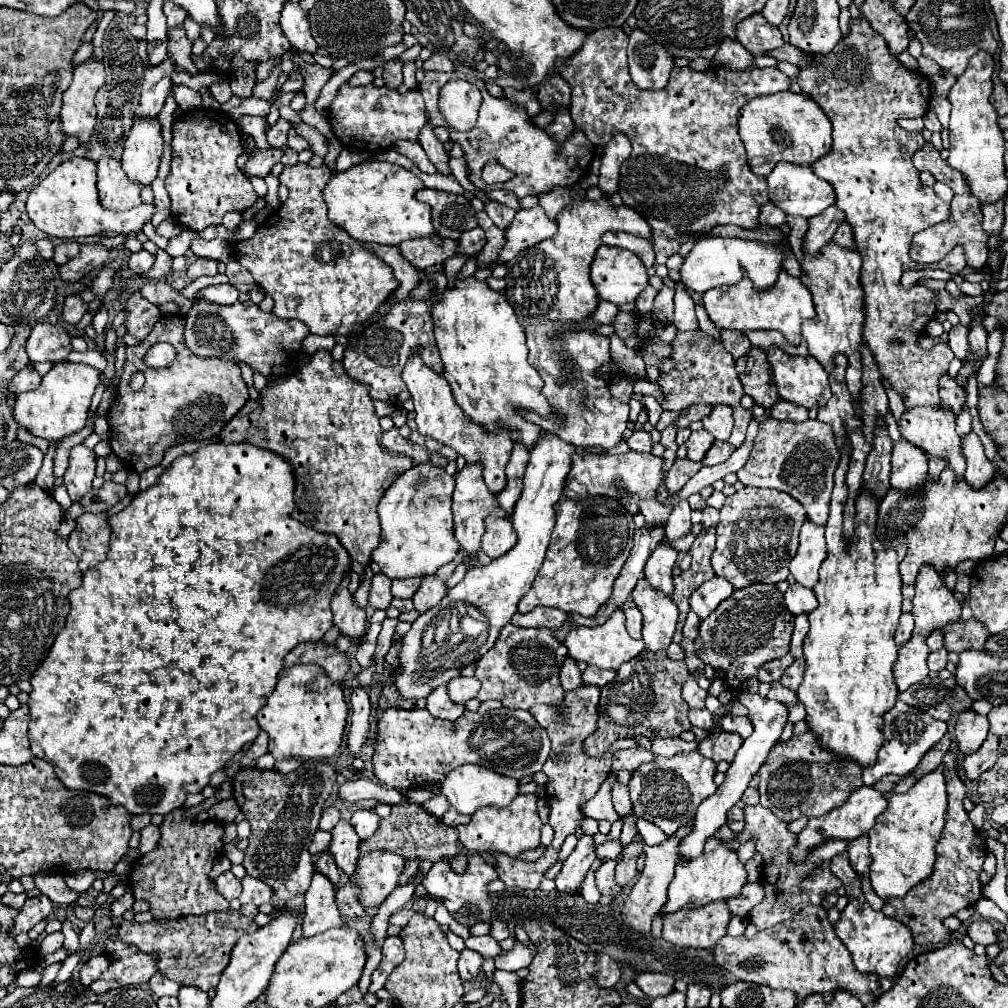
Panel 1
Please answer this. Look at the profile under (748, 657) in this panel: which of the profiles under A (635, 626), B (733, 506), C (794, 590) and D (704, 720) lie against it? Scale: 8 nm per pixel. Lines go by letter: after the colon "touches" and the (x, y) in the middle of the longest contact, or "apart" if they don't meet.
A: apart
B: touches (754, 584)
C: touches (786, 606)
D: apart

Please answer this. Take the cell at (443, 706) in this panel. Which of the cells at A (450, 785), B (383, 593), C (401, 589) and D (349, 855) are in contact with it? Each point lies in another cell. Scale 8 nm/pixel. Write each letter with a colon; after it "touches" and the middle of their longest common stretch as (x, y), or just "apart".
A: apart
B: apart
C: apart
D: apart

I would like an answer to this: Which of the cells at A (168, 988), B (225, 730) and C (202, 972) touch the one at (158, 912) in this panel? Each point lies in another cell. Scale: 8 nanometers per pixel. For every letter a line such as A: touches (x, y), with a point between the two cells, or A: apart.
A: apart
B: touches (173, 810)
C: touches (190, 914)

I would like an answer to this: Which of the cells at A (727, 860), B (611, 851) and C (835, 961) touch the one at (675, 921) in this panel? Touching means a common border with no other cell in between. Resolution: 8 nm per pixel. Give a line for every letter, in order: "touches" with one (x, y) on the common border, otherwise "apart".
A: touches (694, 908)
B: apart
C: touches (719, 941)

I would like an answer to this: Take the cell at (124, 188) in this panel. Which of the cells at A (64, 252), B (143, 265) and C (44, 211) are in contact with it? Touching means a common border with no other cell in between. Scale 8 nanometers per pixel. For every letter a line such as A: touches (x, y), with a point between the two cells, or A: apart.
A: apart
B: apart
C: touches (99, 197)

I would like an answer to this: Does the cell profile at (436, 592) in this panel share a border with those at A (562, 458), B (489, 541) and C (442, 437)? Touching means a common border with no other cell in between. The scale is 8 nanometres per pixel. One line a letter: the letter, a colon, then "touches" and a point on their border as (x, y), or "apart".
A: touches (437, 603)
B: apart
C: apart

